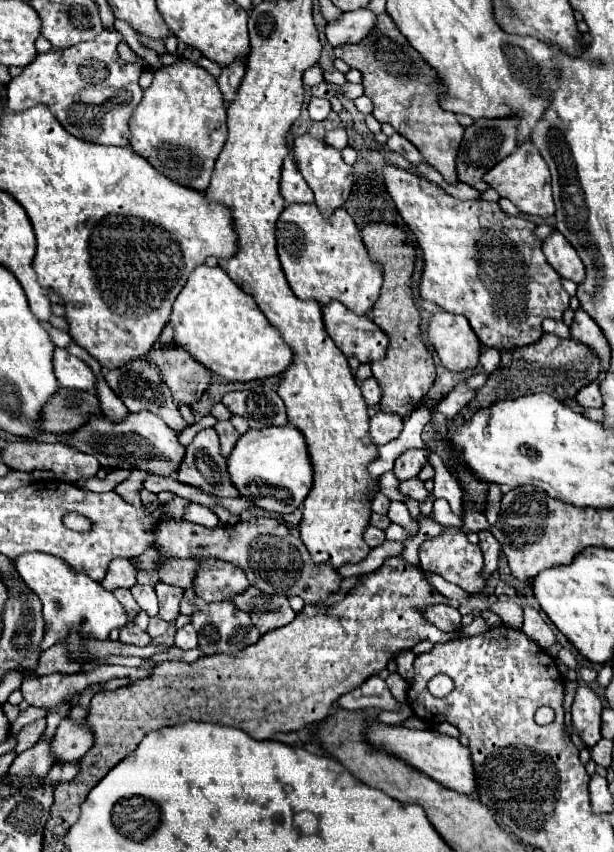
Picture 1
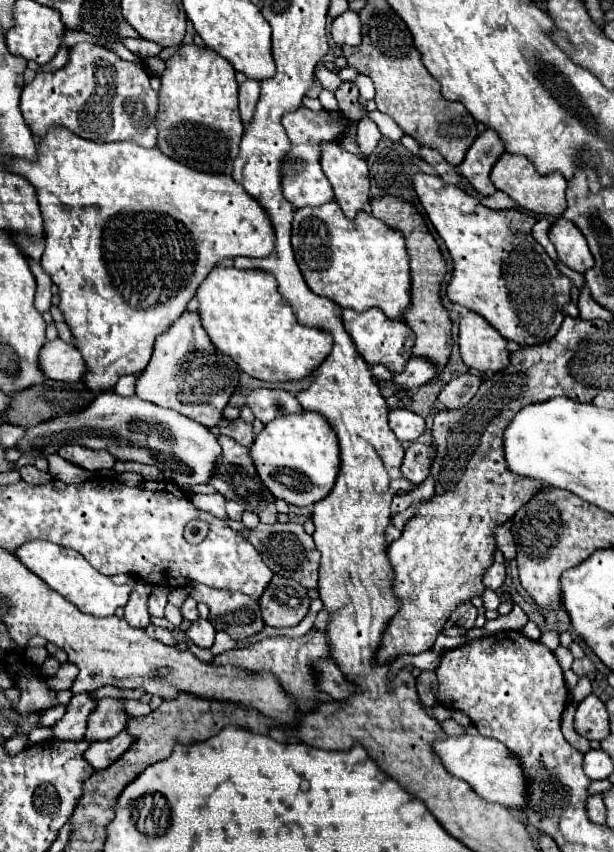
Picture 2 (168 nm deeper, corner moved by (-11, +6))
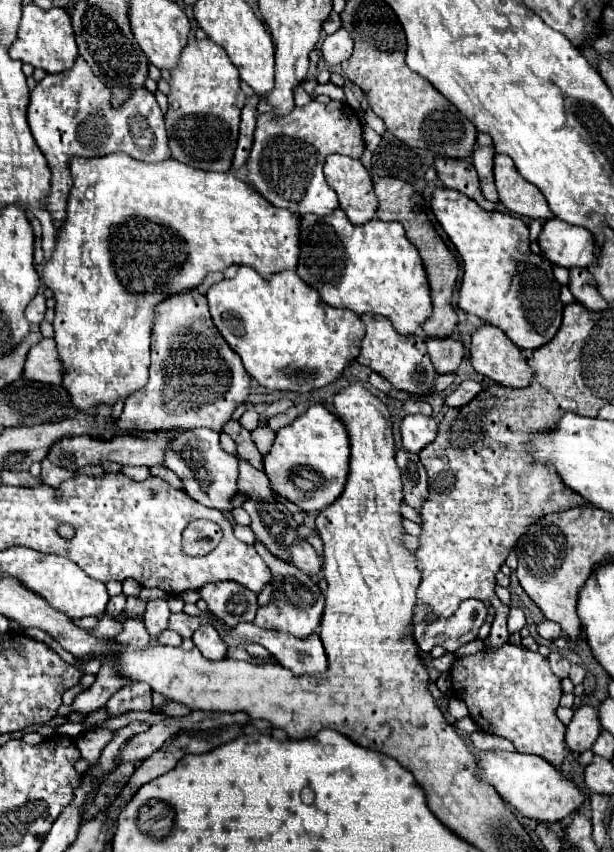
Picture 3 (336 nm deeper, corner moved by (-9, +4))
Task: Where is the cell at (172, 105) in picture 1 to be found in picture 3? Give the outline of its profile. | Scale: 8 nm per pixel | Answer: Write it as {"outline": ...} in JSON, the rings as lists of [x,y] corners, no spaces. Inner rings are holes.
{"outline":[[[204,38],[194,40],[184,48],[178,68],[170,70],[170,74],[170,108],[166,114],[166,128],[172,158],[200,170],[230,172],[238,140],[240,112],[246,104],[246,96],[240,90],[238,68],[232,64],[222,46]]]}

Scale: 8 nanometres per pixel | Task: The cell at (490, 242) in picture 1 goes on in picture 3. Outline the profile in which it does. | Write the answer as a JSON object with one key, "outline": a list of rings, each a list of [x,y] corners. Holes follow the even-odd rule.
{"outline":[[[436,188],[432,196],[432,212],[464,260],[464,278],[460,286],[458,306],[464,312],[476,314],[484,322],[500,328],[522,350],[536,350],[550,342],[562,322],[564,306],[560,302],[560,284],[552,274],[552,264],[530,250],[528,226],[518,216],[498,210],[486,212],[468,196],[448,188]]]}

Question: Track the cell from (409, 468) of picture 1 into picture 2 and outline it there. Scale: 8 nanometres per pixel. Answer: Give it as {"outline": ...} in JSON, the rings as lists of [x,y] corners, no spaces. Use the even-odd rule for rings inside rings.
{"outline":[[[422,442],[408,444],[402,460],[402,474],[414,484],[422,484],[430,472],[432,458],[436,458],[436,448],[432,444],[422,444]]]}

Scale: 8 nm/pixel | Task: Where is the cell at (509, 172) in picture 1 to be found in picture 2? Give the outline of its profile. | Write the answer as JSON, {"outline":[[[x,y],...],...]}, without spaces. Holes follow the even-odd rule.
{"outline":[[[508,152],[502,154],[500,162],[496,162],[496,166],[492,168],[490,178],[498,190],[514,198],[526,210],[550,216],[562,216],[562,212],[566,210],[566,198],[564,198],[566,178],[560,172],[540,174],[538,170],[534,170],[534,164],[520,154],[508,154]]]}

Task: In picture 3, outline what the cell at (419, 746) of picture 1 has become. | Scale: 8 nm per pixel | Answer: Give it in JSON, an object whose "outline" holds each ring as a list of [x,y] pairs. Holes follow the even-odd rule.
{"outline":[[[490,750],[478,758],[478,766],[478,776],[488,780],[512,808],[516,808],[522,816],[538,822],[560,822],[566,816],[578,812],[586,798],[586,794],[578,790],[568,774],[560,772],[558,768],[550,766],[550,762],[534,754]]]}

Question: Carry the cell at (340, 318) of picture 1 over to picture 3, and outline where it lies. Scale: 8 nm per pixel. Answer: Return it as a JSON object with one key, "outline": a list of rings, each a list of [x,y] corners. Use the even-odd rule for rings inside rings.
{"outline":[[[364,314],[362,322],[366,326],[366,336],[362,340],[362,352],[358,356],[358,362],[364,366],[370,366],[376,374],[386,378],[394,388],[408,392],[418,398],[426,398],[434,394],[434,384],[438,378],[438,372],[430,364],[426,342],[420,336],[402,336],[394,330],[390,320],[386,316],[378,314]]]}

